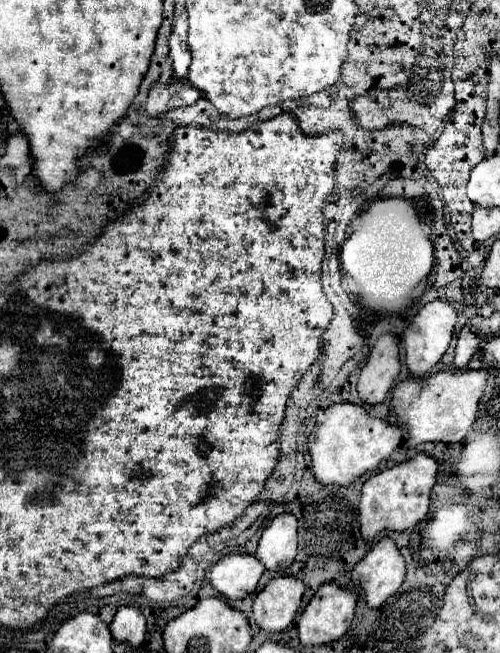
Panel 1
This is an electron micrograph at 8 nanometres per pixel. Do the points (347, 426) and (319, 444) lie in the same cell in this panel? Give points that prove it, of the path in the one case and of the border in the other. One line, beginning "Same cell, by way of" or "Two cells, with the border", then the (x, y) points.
Same cell, by way of (338, 444)

